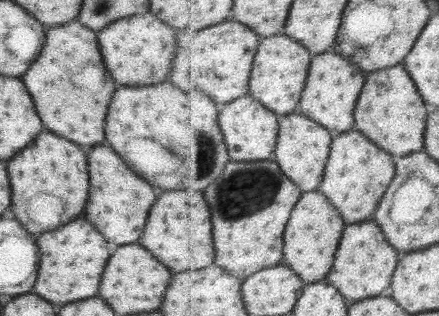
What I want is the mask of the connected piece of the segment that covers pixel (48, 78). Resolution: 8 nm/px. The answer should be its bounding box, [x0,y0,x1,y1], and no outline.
[21,20,115,148]

